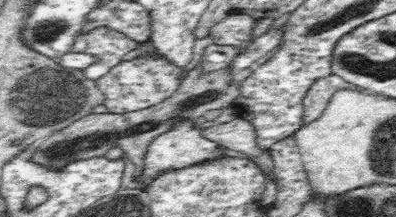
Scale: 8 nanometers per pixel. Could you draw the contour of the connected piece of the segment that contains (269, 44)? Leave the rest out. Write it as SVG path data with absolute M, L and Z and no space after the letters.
M286 24L278 30L270 30L266 32L264 36L256 38L254 44L244 52L244 54L238 54L234 58L234 62L230 64L234 68L234 72L240 72L240 70L246 70L246 68L252 68L256 66L256 62L266 56L268 52L272 52L274 48L280 48L282 46L282 40L284 40L284 34L286 34Z

